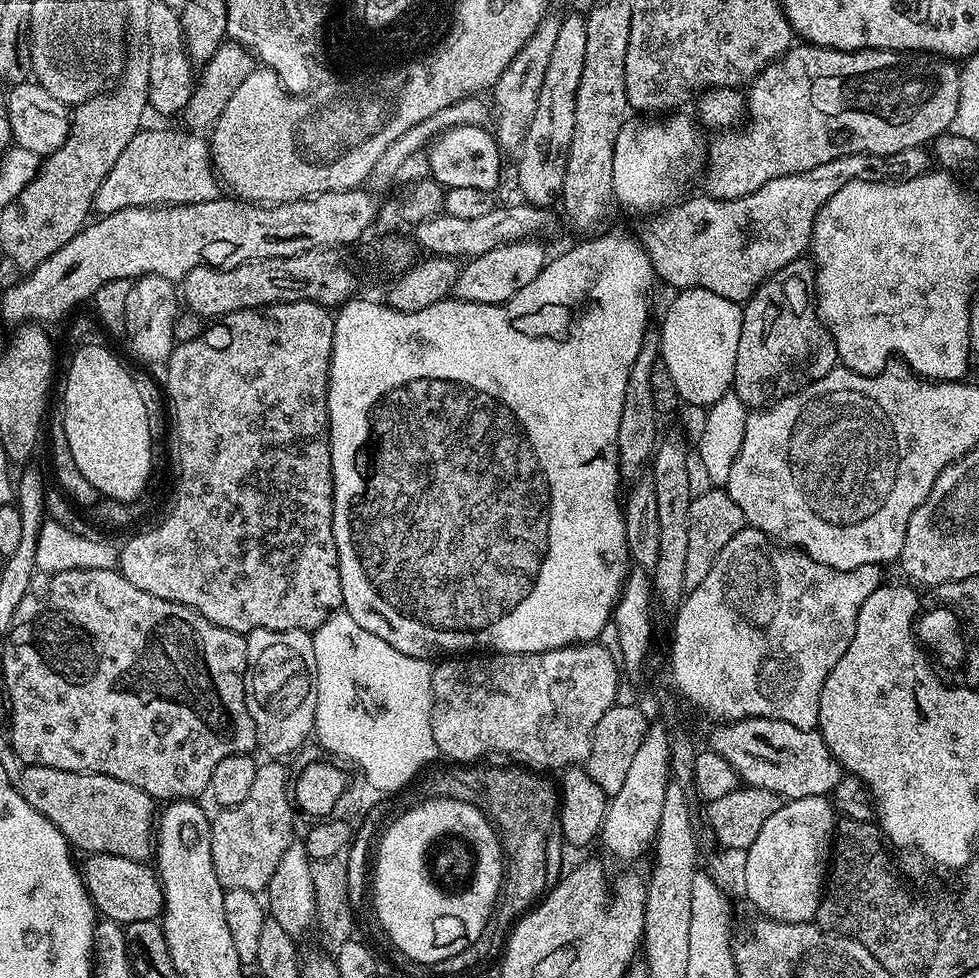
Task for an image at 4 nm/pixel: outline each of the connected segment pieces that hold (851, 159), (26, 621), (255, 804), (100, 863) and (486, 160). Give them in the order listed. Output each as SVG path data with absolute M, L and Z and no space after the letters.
M927 147L907 148L906 150L898 150L898 154L846 154L842 158L834 158L834 162L822 162L822 166L814 166L814 170L806 170L802 174L790 174L782 178L774 178L770 182L766 182L766 186L758 186L758 190L754 190L754 194L746 194L742 198L734 198L733 200L714 200L707 194L699 194L693 200L685 199L683 202L677 203L675 206L669 207L663 214L657 215L644 228L644 236L642 235L642 247L645 252L652 258L652 267L655 275L660 276L666 283L672 287L672 290L683 290L686 288L701 288L707 292L714 294L722 294L722 298L730 298L737 302L747 301L748 297L760 287L761 283L768 279L773 272L782 270L790 262L801 259L805 255L806 249L809 247L812 238L812 227L818 218L818 214L822 210L822 206L826 206L826 202L830 202L830 198L834 198L834 194L838 194L838 190L842 190L842 186L846 186L846 182L895 182L897 180L909 180L910 178L918 178L923 176L930 168L930 152Z
M112 568L68 569L65 572L53 575L47 582L49 582L48 589L41 596L30 594L26 598L22 598L18 610L14 610L12 626L6 633L8 641L4 644L4 684L8 687L8 704L12 707L12 732L10 731L10 739L12 741L12 748L20 759L21 765L37 764L38 766L50 766L58 770L70 770L71 772L106 774L110 778L118 778L118 782L130 782L130 786L138 786L138 790L150 794L152 799L157 802L171 802L174 800L200 798L203 792L205 795L209 791L208 783L214 774L214 766L218 766L218 762L222 762L222 758L226 758L235 752L248 754L253 751L252 747L254 749L257 747L256 723L250 718L248 703L244 697L244 681L248 670L248 642L241 633L234 630L226 630L222 626L210 622L200 612L196 611L195 608L189 608L187 604L175 604L172 600L163 600L154 594L146 594L146 590L138 590L138 586L134 586L127 578L120 575L119 571Z
M280 762L261 763L256 769L254 784L256 792L250 790L252 800L245 798L240 803L240 812L232 816L232 809L217 811L212 820L212 857L214 870L225 889L237 888L263 893L278 870L284 851L292 845L292 810L294 800L290 795L290 778Z
M91 853L82 864L84 884L92 896L96 911L103 919L116 920L122 926L130 922L156 920L164 911L164 887L147 863L118 858L114 854Z
M460 124L457 128L448 128L428 148L428 166L431 179L437 181L445 189L473 187L476 190L486 190L493 193L500 180L500 155L502 150L491 131L479 128L476 124Z

